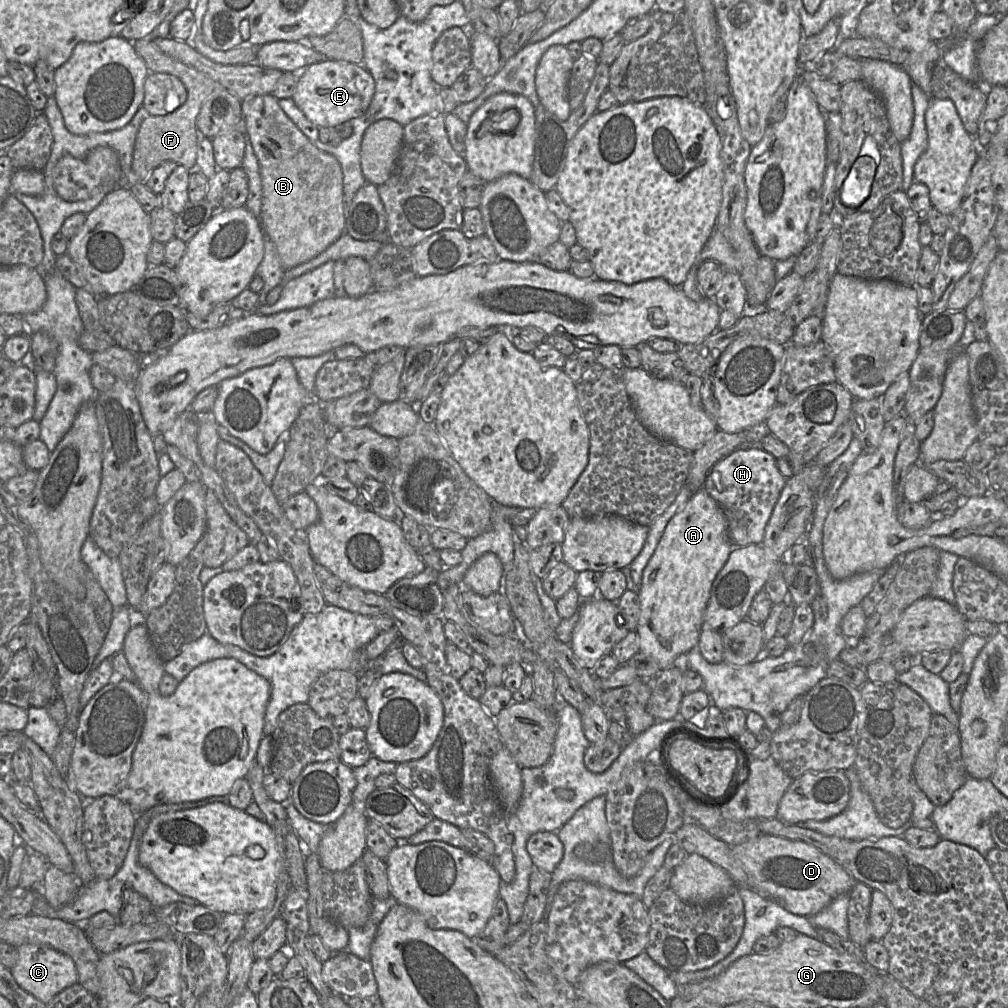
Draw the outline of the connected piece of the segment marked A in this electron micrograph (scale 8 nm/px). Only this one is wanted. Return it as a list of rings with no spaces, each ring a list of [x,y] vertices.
[[[704,488],[668,522],[643,570],[635,629],[640,651],[651,656],[660,670],[671,667],[679,655],[698,644],[712,584],[734,547],[721,507]]]

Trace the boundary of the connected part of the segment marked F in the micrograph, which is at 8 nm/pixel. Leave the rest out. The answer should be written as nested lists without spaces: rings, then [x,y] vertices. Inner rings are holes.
[[[153,35],[133,41],[133,46],[150,72],[172,74],[181,80],[187,90],[187,100],[177,110],[163,116],[148,116],[141,123],[131,164],[134,179],[145,182],[151,172],[165,161],[173,161],[188,170],[196,170],[199,134],[196,119],[206,99],[218,88],[218,83],[206,74],[166,55],[154,43]]]

